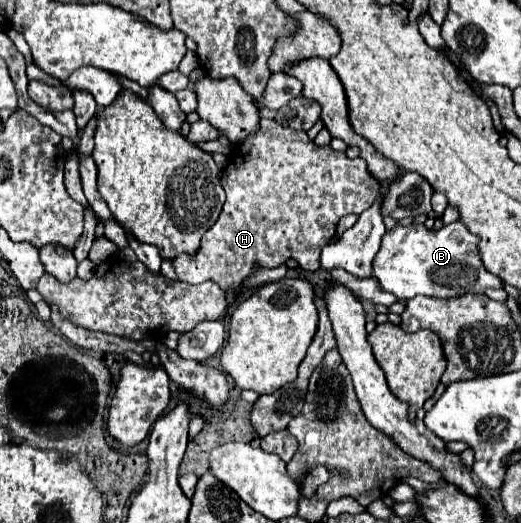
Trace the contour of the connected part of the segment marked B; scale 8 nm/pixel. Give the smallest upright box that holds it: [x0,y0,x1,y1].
[374,222,504,300]

